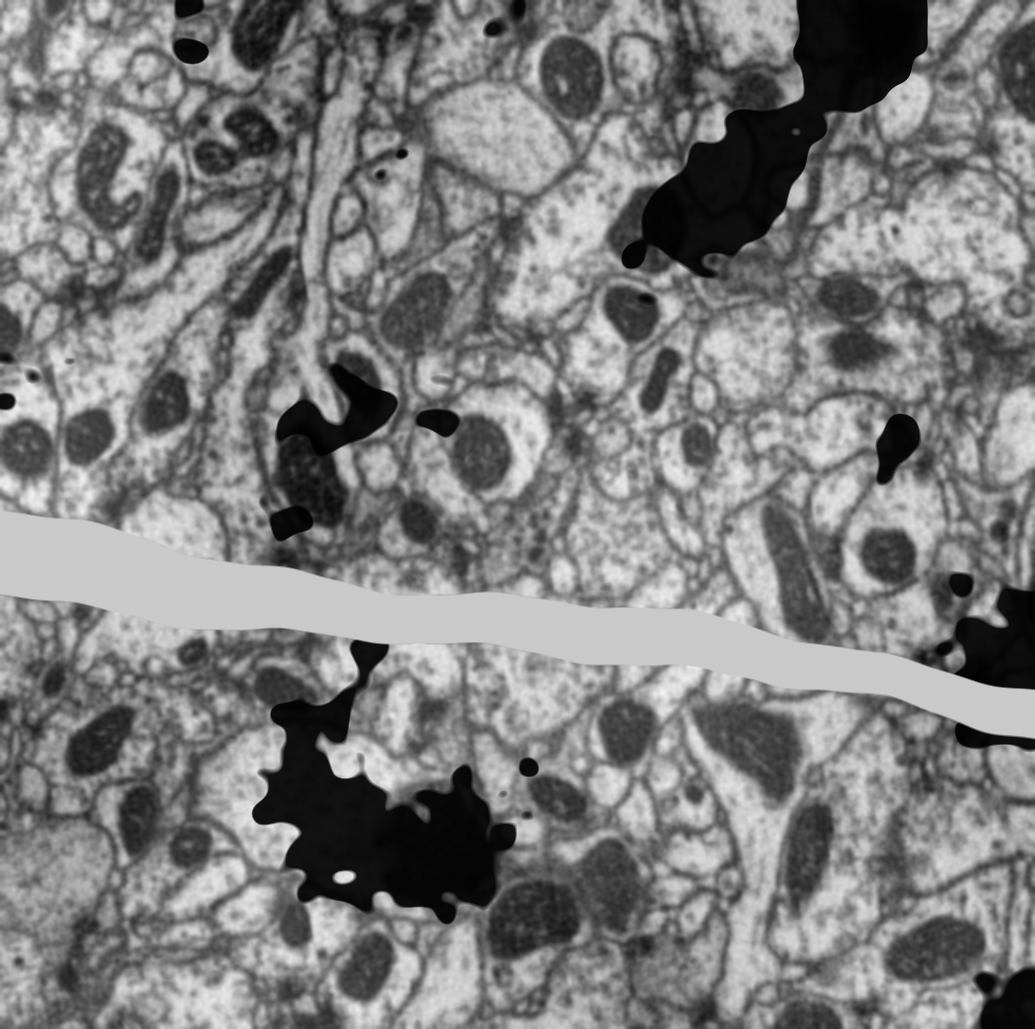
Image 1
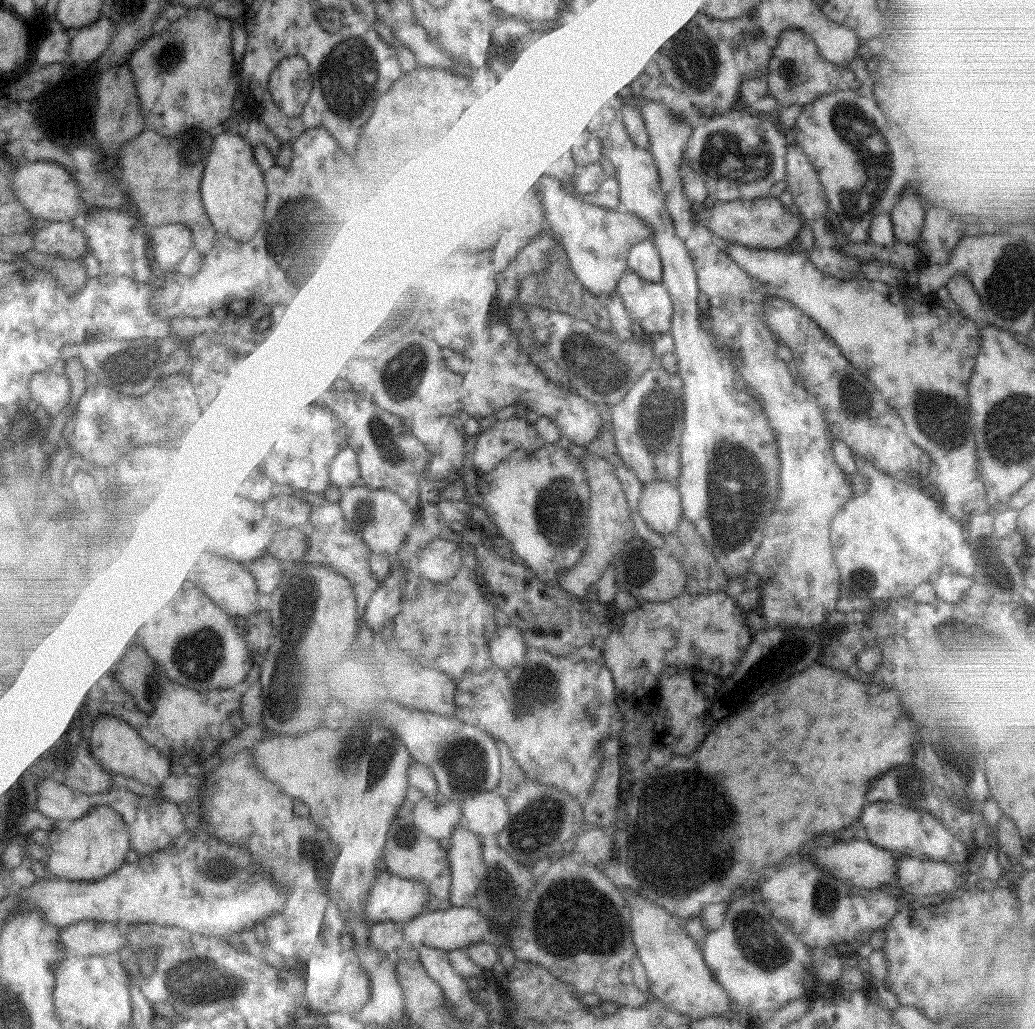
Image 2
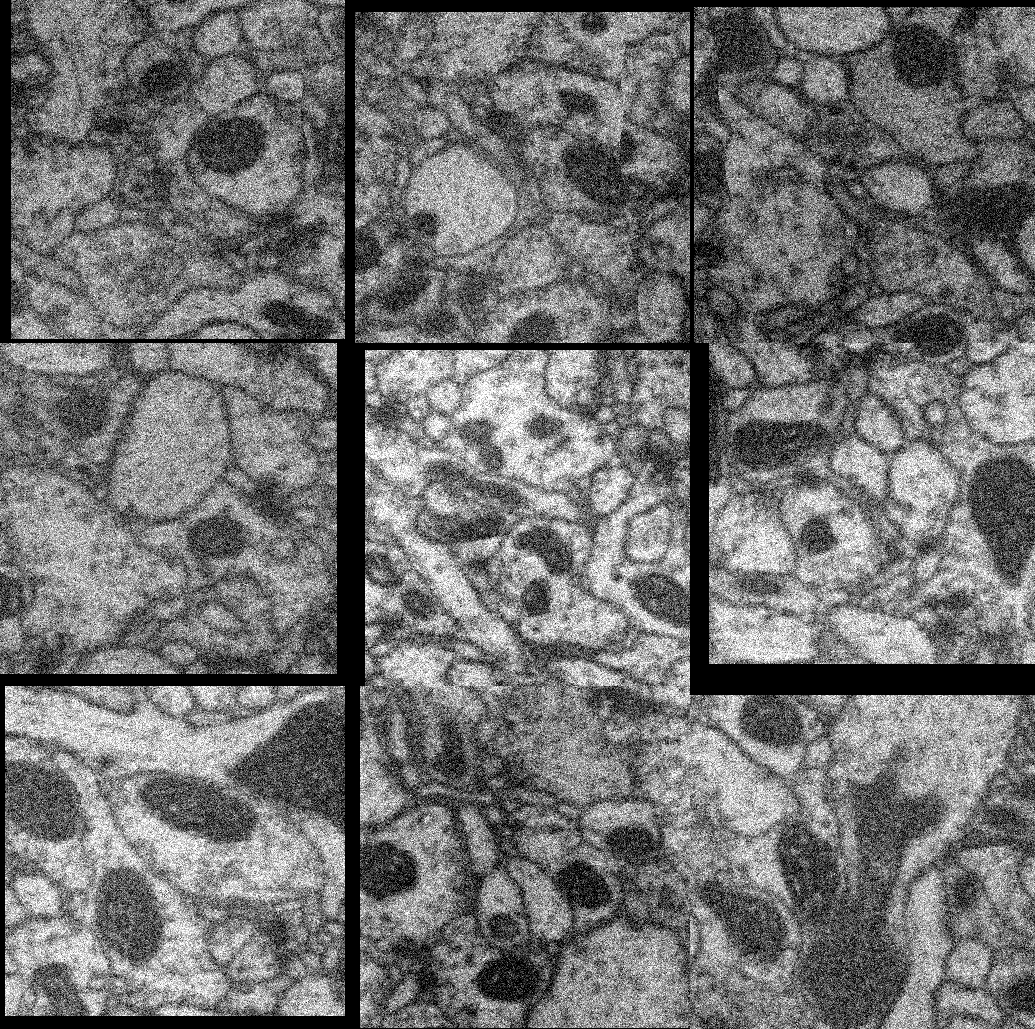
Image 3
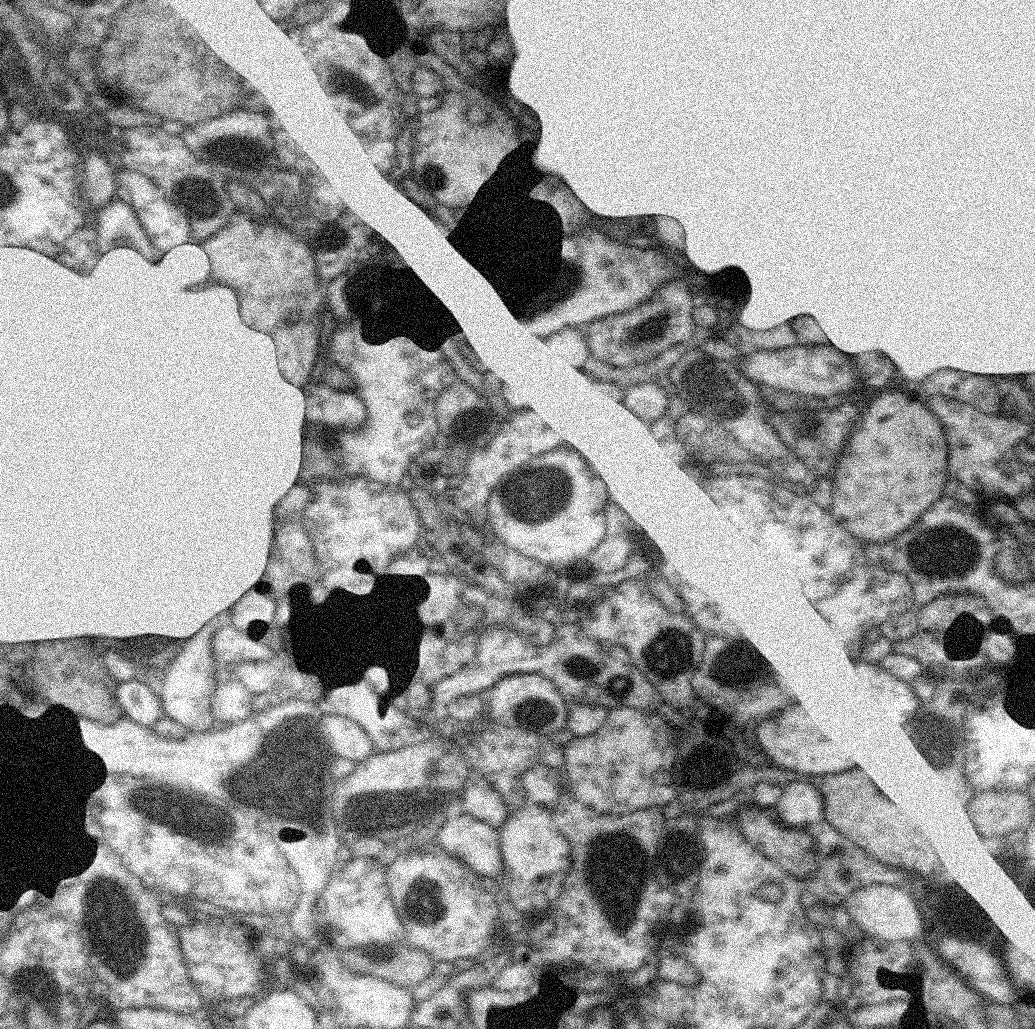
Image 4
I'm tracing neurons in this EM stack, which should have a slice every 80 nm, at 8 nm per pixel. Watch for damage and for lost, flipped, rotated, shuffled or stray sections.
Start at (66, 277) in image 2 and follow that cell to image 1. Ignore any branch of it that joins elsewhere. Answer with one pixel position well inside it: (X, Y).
(901, 178)

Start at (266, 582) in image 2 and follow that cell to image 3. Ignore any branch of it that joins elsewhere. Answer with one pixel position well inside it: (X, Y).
(877, 423)

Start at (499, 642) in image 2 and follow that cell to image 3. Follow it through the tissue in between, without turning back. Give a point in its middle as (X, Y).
(108, 211)

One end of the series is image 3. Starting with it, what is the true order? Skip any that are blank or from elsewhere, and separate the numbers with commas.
3, 4, 1, 2

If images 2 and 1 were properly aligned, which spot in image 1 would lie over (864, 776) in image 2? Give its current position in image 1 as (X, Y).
(234, 828)

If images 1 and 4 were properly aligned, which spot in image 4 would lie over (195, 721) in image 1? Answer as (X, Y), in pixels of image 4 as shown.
(332, 205)

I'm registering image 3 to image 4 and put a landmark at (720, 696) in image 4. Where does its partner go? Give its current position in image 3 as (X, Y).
(43, 642)

